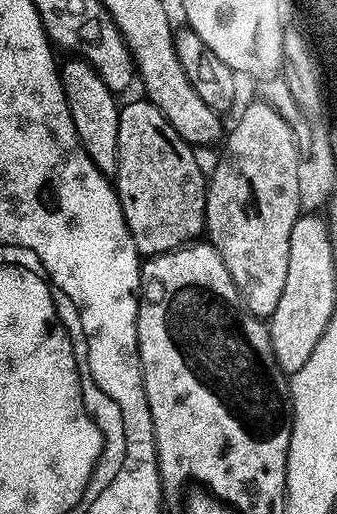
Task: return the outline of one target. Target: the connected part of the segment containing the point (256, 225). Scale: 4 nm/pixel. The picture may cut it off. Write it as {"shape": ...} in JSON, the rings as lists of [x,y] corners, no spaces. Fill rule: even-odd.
{"shape":[[[268,102],[262,104],[250,104],[242,112],[242,117],[234,124],[234,129],[229,129],[225,137],[226,153],[223,151],[218,158],[218,165],[213,173],[208,176],[208,187],[206,190],[206,226],[205,235],[209,243],[220,254],[228,274],[232,274],[232,282],[236,282],[236,290],[240,294],[242,304],[252,315],[259,318],[268,318],[282,307],[282,295],[284,294],[284,281],[288,278],[288,250],[290,249],[290,239],[292,238],[292,226],[296,226],[300,213],[303,211],[299,193],[298,165],[300,161],[300,151],[297,138],[294,136],[294,129],[291,124],[281,117],[280,113]]]}

